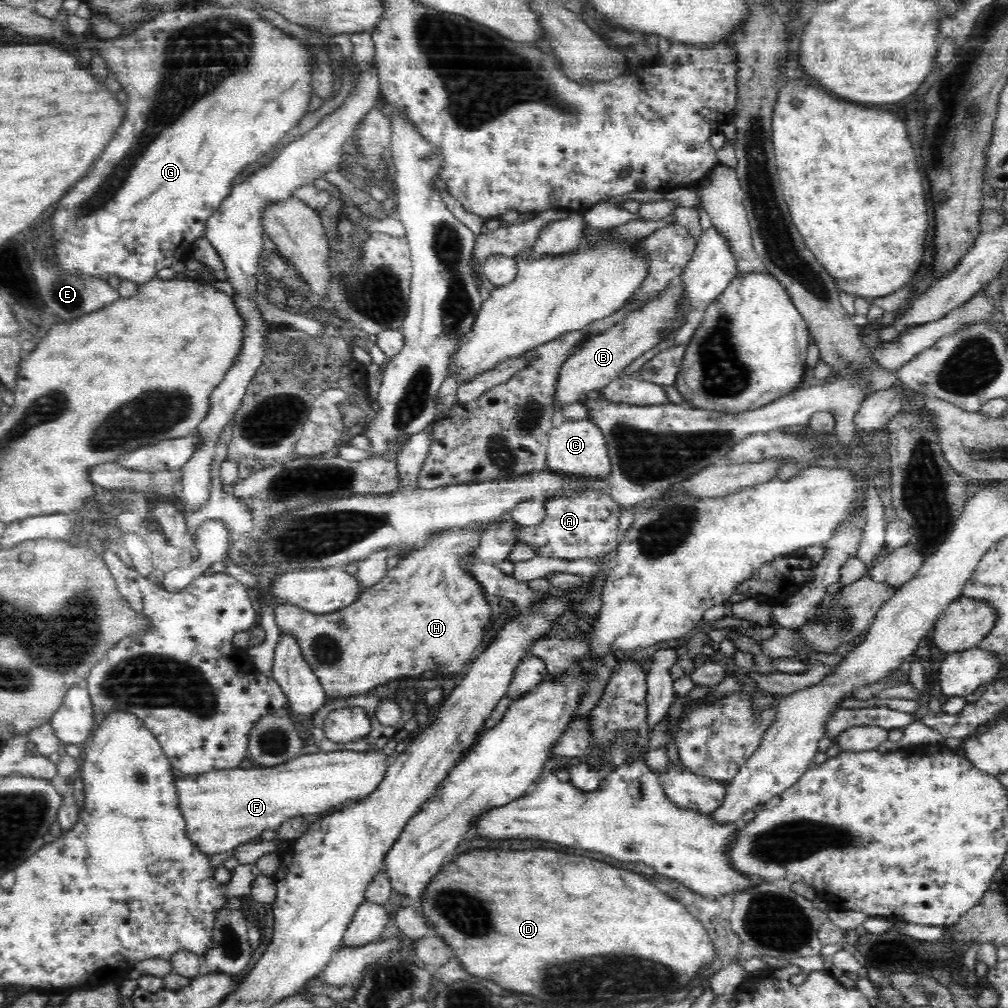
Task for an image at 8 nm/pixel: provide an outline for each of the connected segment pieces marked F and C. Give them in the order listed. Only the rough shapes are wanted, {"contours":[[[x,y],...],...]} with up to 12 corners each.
{"contours":[[[320,751],[177,774],[180,813],[218,854],[370,796],[398,755]],[[591,420],[552,428],[547,469],[606,480],[606,438]]]}

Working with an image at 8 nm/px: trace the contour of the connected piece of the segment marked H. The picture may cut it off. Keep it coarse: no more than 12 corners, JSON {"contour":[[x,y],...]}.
{"contour":[[442,528],[340,611],[274,605],[328,700],[460,672],[492,615]]}

